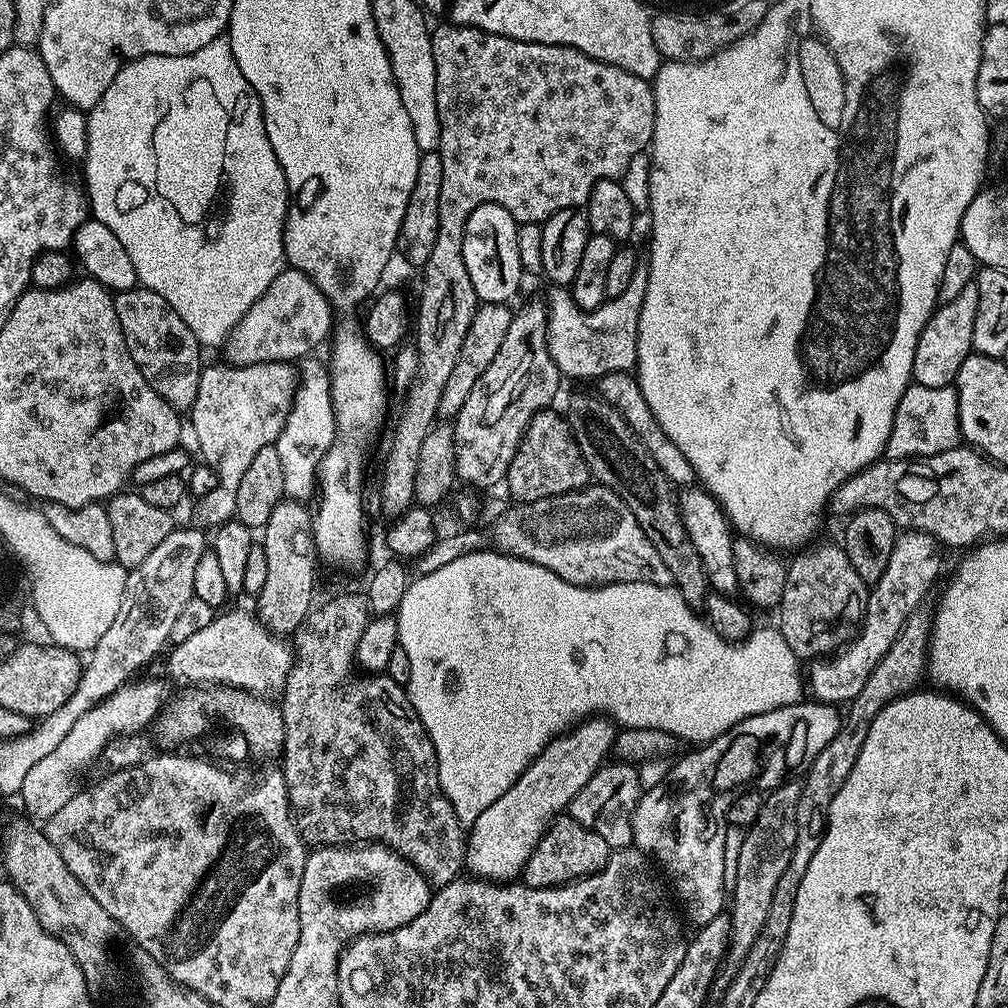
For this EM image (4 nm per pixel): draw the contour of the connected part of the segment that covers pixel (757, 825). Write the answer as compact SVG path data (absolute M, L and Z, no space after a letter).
M796 778L771 789L764 796L762 810L758 810L758 818L754 818L754 822L744 833L742 850L738 857L737 881L730 889L732 933L728 939L728 950L722 961L722 971L714 981L717 989L725 989L731 982L732 976L742 966L743 959L750 953L754 940L762 932L762 926L769 917L774 890L777 889L782 872L789 865L790 856L794 851L794 842L797 837L795 815L802 790L802 783Z

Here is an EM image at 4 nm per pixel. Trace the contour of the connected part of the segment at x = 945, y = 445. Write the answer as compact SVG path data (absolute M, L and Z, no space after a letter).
M913 382L902 394L902 402L898 402L894 424L890 426L886 456L890 460L913 460L916 456L933 456L957 447L961 440L955 387L935 388Z

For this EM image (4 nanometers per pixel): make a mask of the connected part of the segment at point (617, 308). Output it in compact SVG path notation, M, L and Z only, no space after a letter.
M637 267L630 286L622 294L611 297L593 312L583 312L572 300L567 287L556 286L546 299L546 323L548 325L548 349L550 358L558 366L561 377L573 376L576 380L595 381L611 372L632 372L636 366L638 350L638 314L642 314L642 302L648 285L647 267Z

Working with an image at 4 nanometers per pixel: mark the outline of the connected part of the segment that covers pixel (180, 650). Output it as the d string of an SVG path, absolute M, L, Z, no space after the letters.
M229 610L219 613L214 620L188 635L168 658L169 674L182 686L223 686L251 692L264 699L279 697L288 680L289 672L295 664L293 645L267 627L254 615L244 610Z

